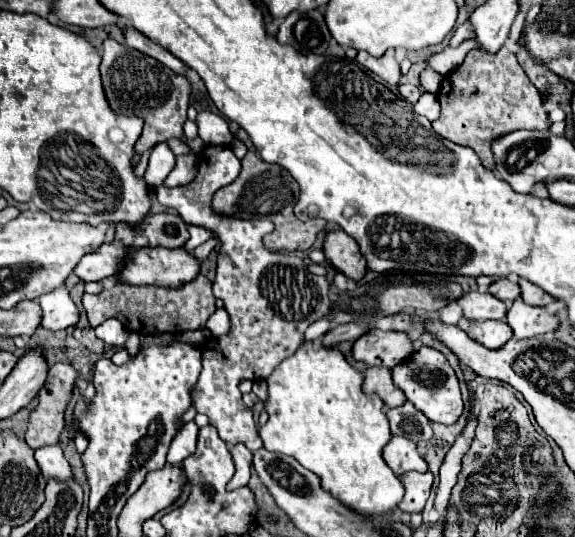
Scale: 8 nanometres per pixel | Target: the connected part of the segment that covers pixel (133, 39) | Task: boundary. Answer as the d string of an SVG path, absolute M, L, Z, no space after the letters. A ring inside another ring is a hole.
M124 28L124 38L126 38L126 46L136 48L138 52L156 58L158 62L162 62L164 66L172 68L174 72L184 72L184 74L186 74L184 64L182 64L176 56L172 56L170 52L166 52L166 50L164 50L160 44L156 44L154 40L146 38L142 32L138 32L138 30L134 30L134 28Z

